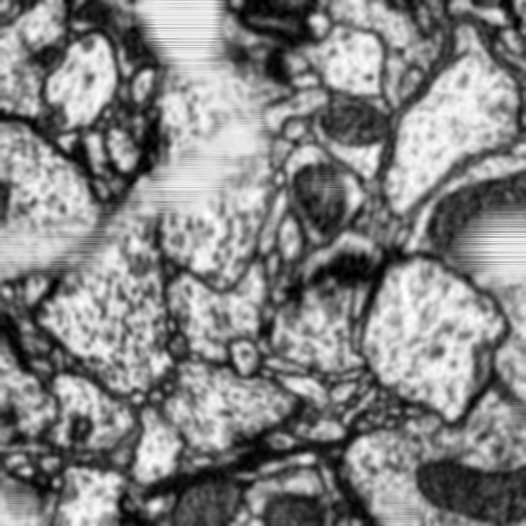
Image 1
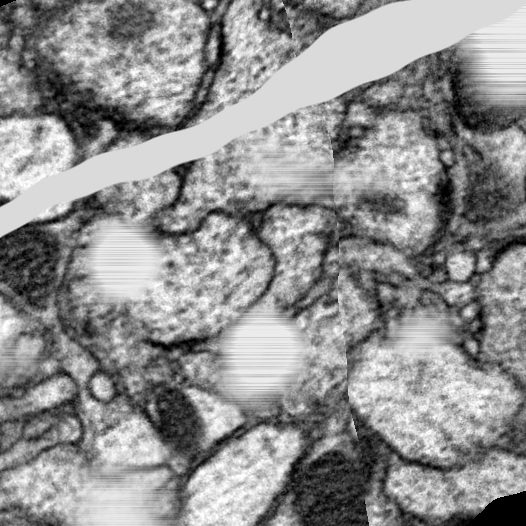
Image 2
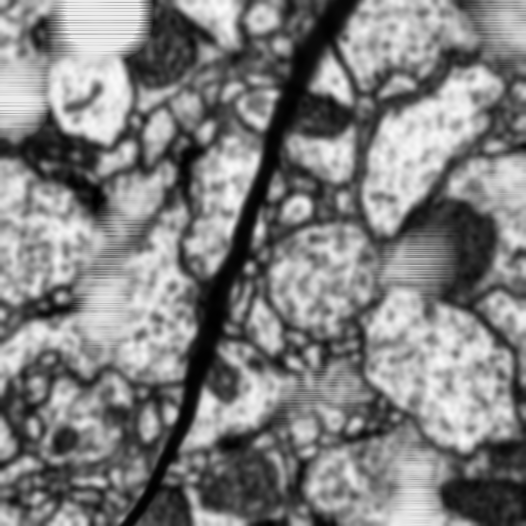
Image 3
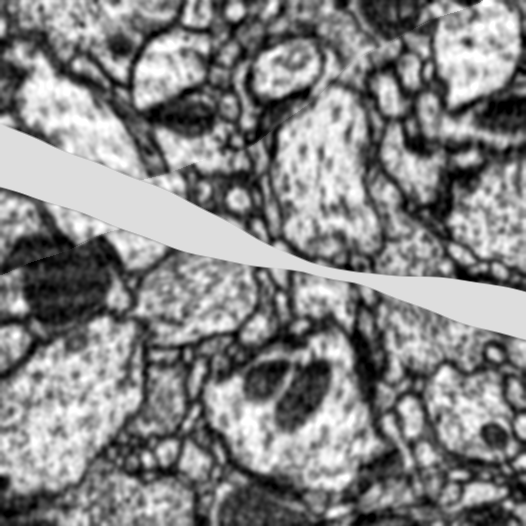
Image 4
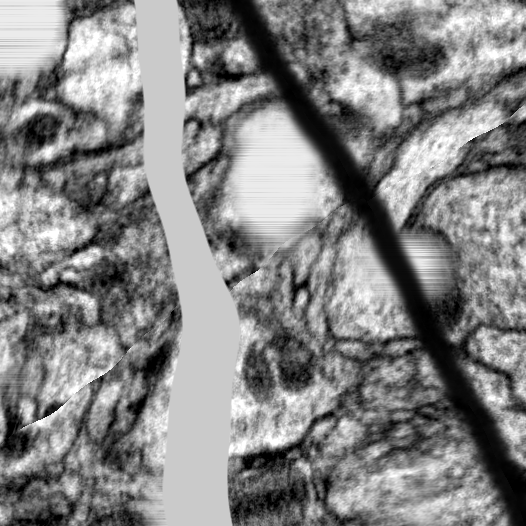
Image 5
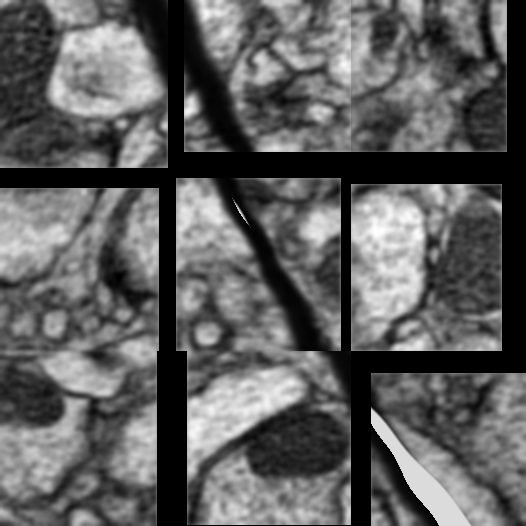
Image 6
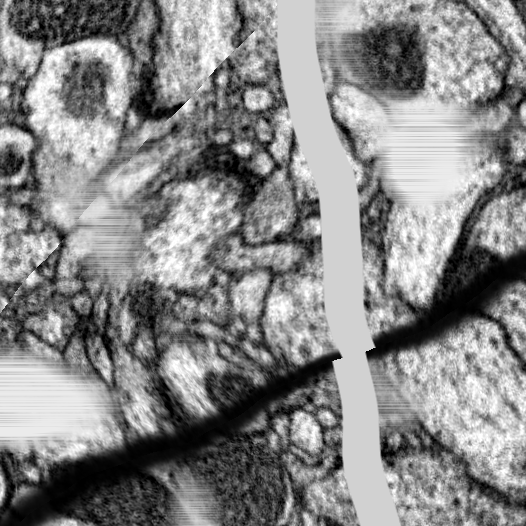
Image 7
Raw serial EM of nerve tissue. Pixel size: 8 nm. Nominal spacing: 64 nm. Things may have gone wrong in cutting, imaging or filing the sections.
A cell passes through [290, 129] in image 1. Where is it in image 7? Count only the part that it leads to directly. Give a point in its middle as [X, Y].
[263, 135]

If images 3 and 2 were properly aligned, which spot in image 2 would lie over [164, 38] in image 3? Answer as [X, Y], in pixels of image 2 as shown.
[16, 265]

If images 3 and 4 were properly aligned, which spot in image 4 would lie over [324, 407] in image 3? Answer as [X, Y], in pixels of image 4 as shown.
[179, 436]

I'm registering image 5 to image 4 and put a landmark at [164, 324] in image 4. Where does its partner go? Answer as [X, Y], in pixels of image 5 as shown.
[398, 317]

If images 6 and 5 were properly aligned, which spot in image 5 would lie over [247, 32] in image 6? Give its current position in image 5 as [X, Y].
[38, 267]

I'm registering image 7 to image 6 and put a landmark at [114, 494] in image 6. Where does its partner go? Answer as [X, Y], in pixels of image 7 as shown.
[509, 142]

